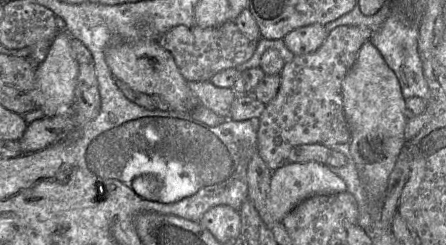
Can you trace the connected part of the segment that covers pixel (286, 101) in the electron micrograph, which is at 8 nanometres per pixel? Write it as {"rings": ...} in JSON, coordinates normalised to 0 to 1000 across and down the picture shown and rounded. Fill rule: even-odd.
{"rings":[[[762,106],[735,139],[711,208],[661,229],[652,253],[637,261],[626,371],[576,490],[578,624],[610,702],[643,661],[648,620],[668,592],[722,588],[735,600],[785,580],[787,539],[769,445],[767,327],[796,261],[812,184],[834,143],[836,131],[821,110]]]}

